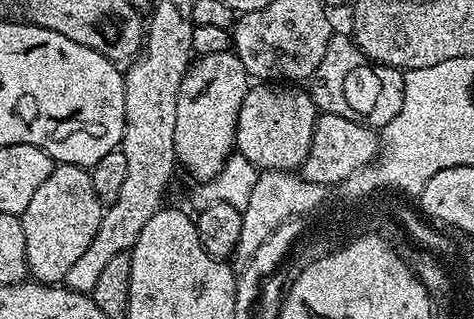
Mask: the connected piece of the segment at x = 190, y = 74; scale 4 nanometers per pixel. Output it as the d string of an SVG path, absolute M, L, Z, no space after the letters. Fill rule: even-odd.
M232 51L213 53L211 56L198 57L188 66L181 86L178 88L176 125L174 128L174 152L178 165L183 167L198 183L208 182L217 176L235 148L236 128L238 126L239 110L250 88L251 78L247 69L241 64L240 58Z

